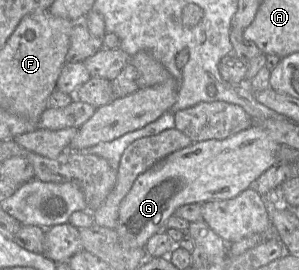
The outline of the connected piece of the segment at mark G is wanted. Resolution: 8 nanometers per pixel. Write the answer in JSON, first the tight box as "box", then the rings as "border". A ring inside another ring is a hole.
{"box":[115,125,279,247],"border":[[[252,125],[226,139],[196,142],[171,153],[140,174],[121,202],[115,228],[121,245],[145,247],[153,235],[167,229],[168,219],[183,205],[238,196],[277,163],[279,146],[265,130]]]}

